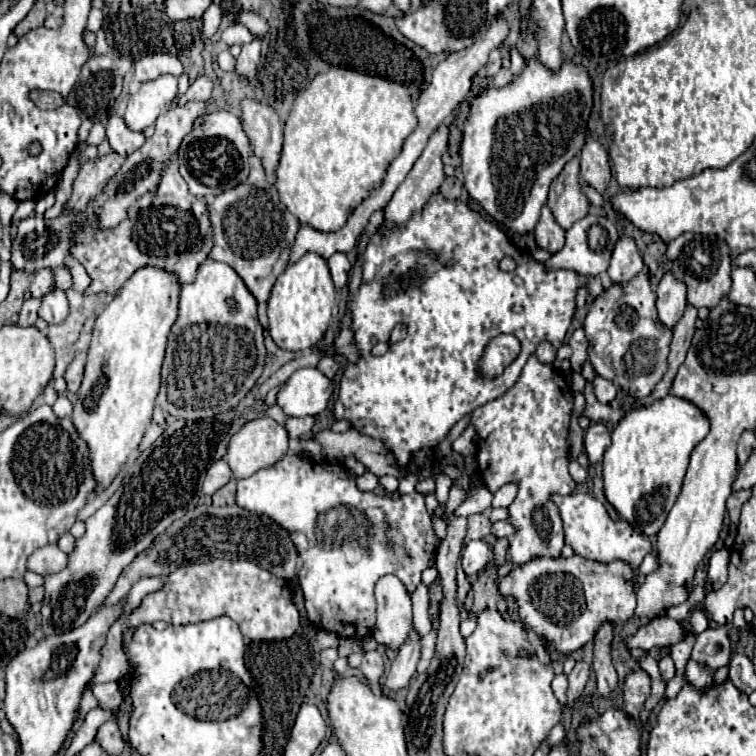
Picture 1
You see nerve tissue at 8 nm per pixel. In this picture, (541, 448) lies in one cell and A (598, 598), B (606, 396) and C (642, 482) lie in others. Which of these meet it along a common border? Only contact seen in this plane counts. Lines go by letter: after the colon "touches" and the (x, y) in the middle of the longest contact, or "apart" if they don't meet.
A: touches (536, 558)
B: apart
C: apart

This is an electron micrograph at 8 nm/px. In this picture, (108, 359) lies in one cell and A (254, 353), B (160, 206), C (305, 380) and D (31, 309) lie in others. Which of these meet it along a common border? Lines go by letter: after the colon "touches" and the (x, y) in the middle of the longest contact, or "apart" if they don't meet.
A: touches (166, 344)
B: touches (149, 265)
C: apart
D: apart

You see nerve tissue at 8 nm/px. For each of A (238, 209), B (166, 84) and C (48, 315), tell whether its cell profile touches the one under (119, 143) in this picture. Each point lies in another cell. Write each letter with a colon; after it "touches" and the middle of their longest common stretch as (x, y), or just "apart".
A: apart
B: touches (129, 127)
C: apart

